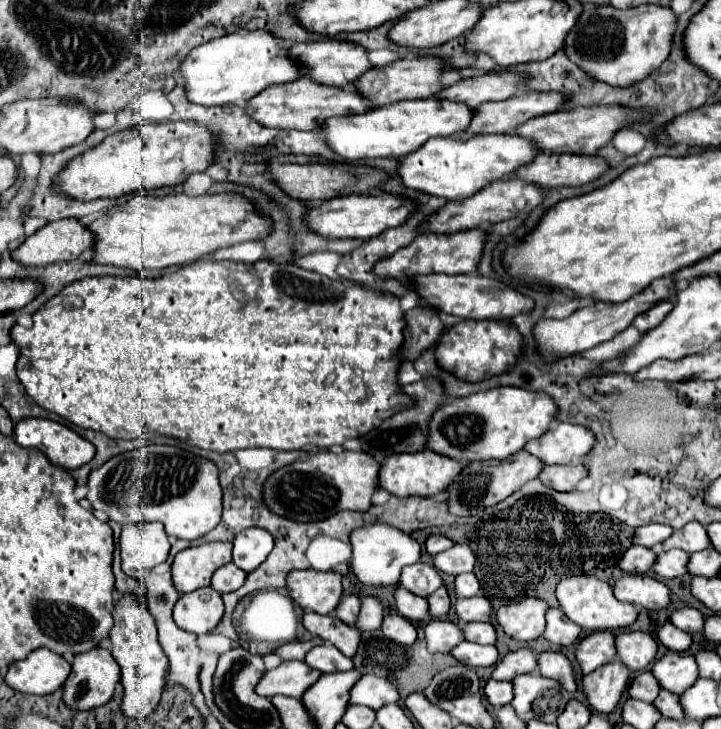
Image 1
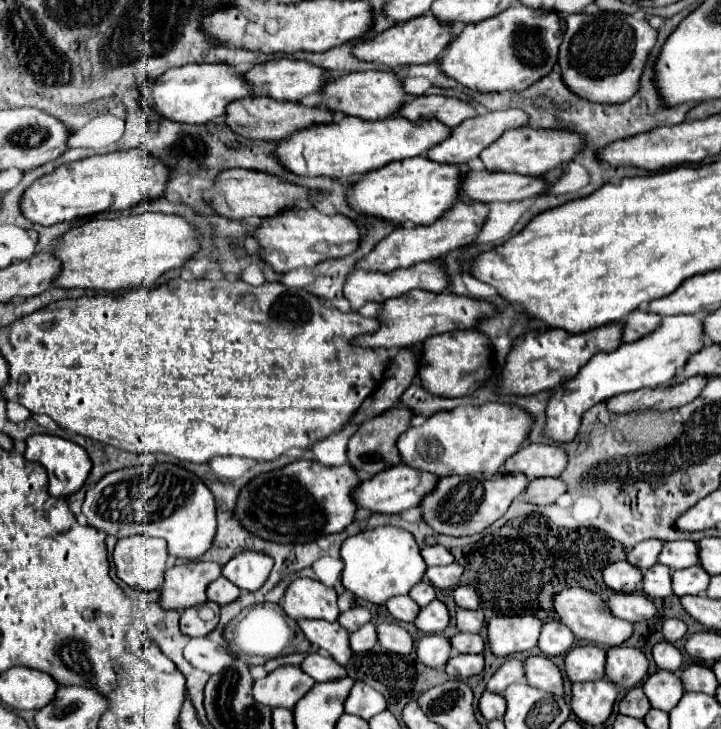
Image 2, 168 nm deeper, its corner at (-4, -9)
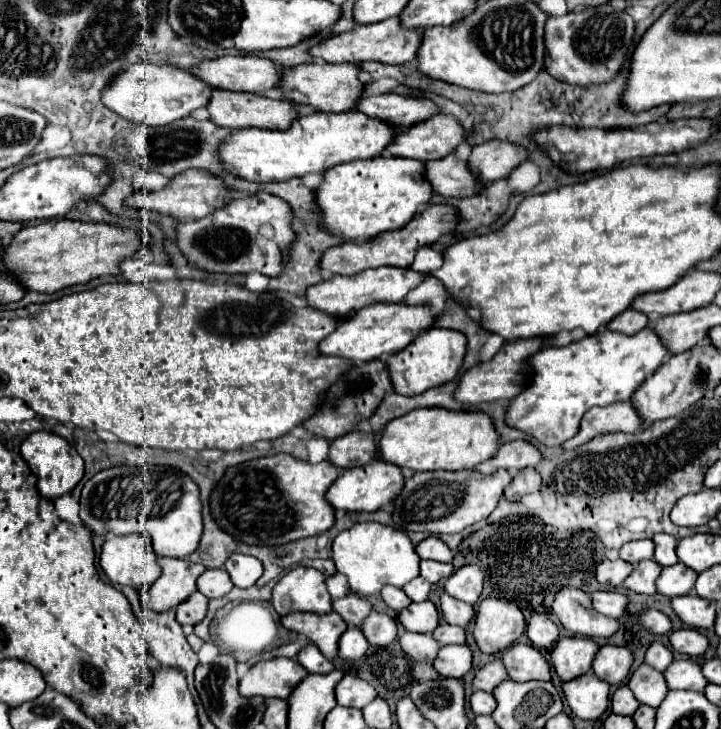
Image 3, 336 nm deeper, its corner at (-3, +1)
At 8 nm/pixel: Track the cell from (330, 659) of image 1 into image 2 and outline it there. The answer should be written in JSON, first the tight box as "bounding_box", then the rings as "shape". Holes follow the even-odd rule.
{"bounding_box":[300,654,346,682],"shape":[[[308,654],[300,664],[300,668],[316,682],[332,682],[346,676],[346,670],[340,664],[336,664],[330,656],[320,656],[320,654]]]}

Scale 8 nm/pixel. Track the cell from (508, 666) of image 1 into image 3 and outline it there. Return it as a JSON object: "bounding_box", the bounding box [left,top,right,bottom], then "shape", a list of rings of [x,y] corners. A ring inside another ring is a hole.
{"bounding_box":[473,658,507,692],"shape":[[[501,658],[491,660],[489,664],[485,664],[481,670],[477,670],[475,680],[473,680],[473,688],[475,690],[485,690],[485,692],[493,692],[493,688],[497,684],[501,684],[507,678],[507,668],[503,664]]]}

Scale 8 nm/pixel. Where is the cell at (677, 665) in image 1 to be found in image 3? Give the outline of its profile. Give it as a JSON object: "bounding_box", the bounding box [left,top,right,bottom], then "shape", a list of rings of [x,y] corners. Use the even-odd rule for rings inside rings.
{"bounding_box":[627,664,669,708],"shape":[[[641,664],[631,674],[627,686],[635,692],[635,696],[641,704],[647,704],[647,706],[653,706],[653,708],[657,708],[669,692],[665,676],[659,670],[651,668],[649,664]]]}

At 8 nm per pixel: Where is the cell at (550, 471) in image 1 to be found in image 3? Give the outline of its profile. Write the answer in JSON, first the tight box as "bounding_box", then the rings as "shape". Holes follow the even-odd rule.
{"bounding_box":[505,468,541,500],"shape":[[[525,468],[523,472],[519,472],[515,478],[513,478],[513,484],[509,484],[505,488],[505,498],[509,500],[519,500],[521,496],[525,494],[531,494],[531,492],[539,492],[541,490],[541,476],[535,468]]]}

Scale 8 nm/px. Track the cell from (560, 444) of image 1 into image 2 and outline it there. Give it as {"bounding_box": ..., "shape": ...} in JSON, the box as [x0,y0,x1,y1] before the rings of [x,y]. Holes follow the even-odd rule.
{"bounding_box":[500,444,568,480],"shape":[[[528,444],[504,462],[500,474],[522,472],[530,480],[542,476],[558,476],[566,468],[566,460],[568,458],[564,450],[556,444]]]}

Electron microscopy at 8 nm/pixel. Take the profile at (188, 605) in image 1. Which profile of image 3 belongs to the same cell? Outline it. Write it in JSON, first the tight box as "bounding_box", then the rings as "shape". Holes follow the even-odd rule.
{"bounding_box":[177,592,209,626],"shape":[[[201,592],[191,594],[185,602],[181,602],[177,606],[177,622],[181,626],[199,624],[205,618],[205,614],[207,614],[207,602],[209,602],[209,598],[203,596]]]}

